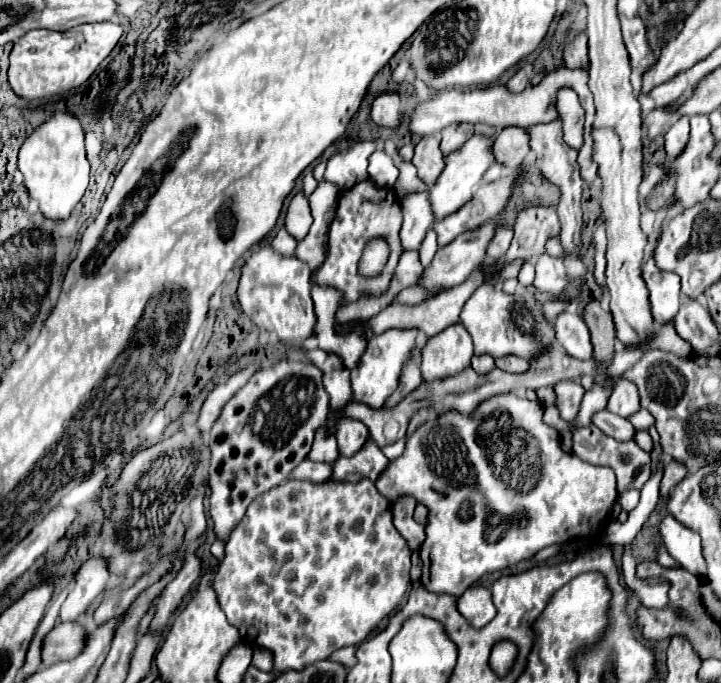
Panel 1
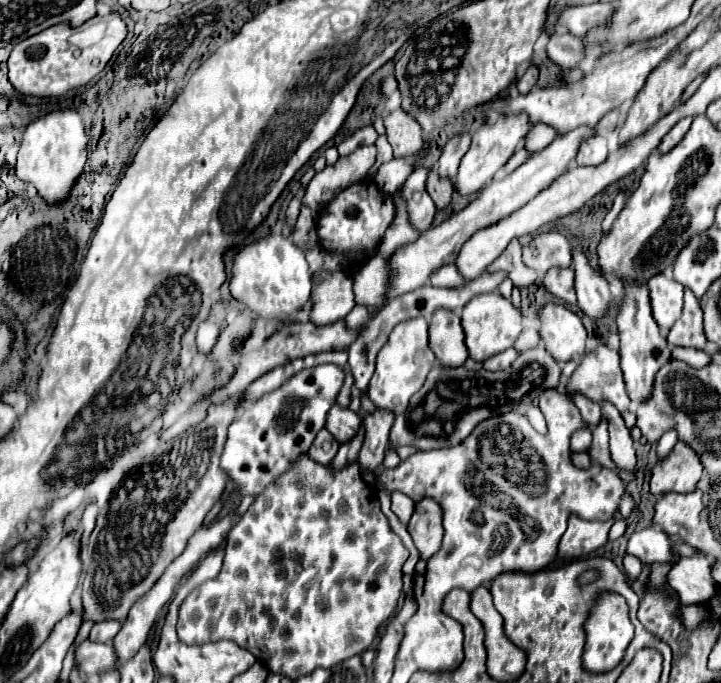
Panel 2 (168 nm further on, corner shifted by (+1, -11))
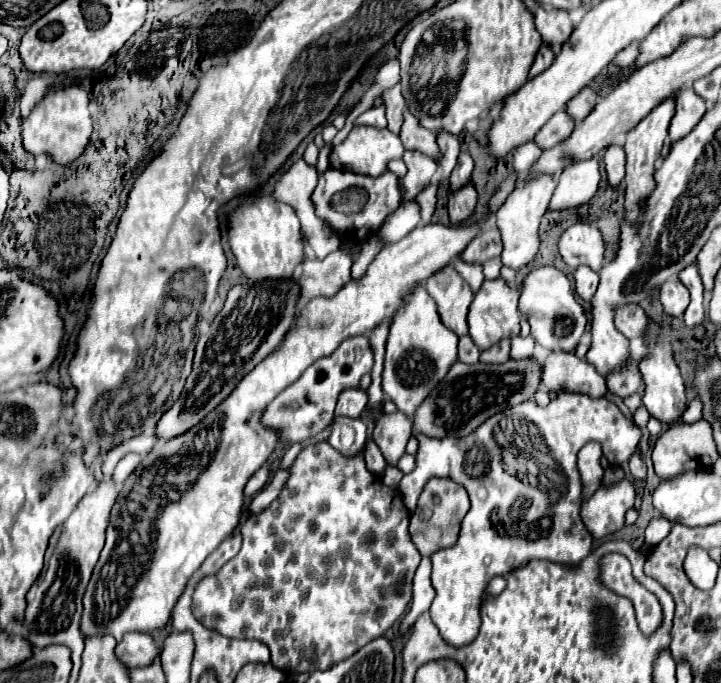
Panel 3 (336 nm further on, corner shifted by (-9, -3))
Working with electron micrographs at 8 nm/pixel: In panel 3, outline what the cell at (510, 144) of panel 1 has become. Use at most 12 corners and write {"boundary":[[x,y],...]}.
{"boundary":[[586,87],[572,97],[566,113],[578,123],[594,107],[596,89]]}

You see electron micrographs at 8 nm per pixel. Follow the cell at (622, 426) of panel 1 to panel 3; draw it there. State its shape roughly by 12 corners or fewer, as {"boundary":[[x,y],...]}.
{"boundary":[[574,353],[546,357],[542,383],[554,393],[594,399],[608,393],[604,377]]}

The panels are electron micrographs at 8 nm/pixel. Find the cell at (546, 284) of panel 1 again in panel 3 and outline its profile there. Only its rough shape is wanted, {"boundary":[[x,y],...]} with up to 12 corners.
{"boundary":[[590,267],[574,269],[576,293],[590,301],[598,287],[598,273]]}

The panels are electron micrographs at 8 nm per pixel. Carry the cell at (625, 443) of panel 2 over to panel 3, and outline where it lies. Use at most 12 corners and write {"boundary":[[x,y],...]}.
{"boundary":[[638,451],[630,455],[628,469],[634,477],[646,477],[646,465]]}

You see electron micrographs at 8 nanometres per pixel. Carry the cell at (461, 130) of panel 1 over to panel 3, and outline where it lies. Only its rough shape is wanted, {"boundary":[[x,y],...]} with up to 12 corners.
{"boundary":[[462,151],[450,175],[450,191],[468,183],[472,173],[470,153]]}

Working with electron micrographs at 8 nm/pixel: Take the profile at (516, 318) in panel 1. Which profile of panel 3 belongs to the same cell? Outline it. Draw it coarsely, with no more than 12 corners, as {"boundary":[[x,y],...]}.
{"boundary":[[484,281],[468,313],[480,351],[520,333],[518,295]]}

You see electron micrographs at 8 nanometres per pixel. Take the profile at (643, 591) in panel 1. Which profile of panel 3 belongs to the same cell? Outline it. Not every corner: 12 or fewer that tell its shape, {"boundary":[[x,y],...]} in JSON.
{"boundary":[[654,517],[646,527],[646,545],[654,547],[670,533],[670,521]]}

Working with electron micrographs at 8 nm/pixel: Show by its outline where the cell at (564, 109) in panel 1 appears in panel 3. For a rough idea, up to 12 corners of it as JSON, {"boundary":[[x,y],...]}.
{"boundary":[[616,143],[604,151],[610,185],[624,179],[624,149]]}

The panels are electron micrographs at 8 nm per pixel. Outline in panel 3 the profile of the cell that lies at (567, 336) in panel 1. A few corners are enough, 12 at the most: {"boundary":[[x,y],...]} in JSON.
{"boundary":[[568,277],[524,279],[520,313],[548,351],[574,351],[588,323]]}

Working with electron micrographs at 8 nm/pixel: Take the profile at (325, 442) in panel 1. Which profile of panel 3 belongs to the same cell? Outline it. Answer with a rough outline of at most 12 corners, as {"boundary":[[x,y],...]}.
{"boundary":[[334,417],[328,443],[356,455],[366,443],[362,419]]}

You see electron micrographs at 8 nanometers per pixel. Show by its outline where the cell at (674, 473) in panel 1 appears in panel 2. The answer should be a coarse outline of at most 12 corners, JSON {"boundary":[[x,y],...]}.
{"boundary":[[678,441],[652,467],[650,493],[690,493],[704,475],[700,455]]}

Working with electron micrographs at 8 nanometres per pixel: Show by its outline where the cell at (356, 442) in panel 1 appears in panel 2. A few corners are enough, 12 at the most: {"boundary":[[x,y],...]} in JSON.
{"boundary":[[334,405],[324,425],[340,443],[358,433],[360,417]]}

